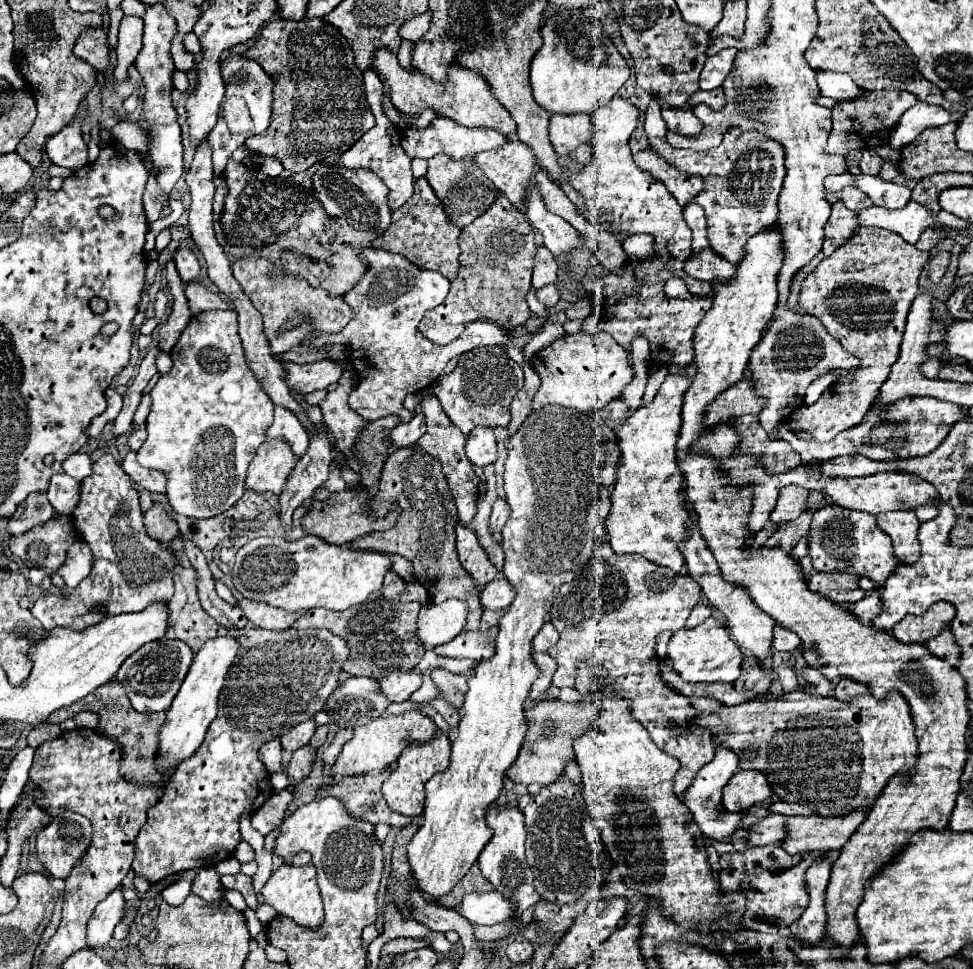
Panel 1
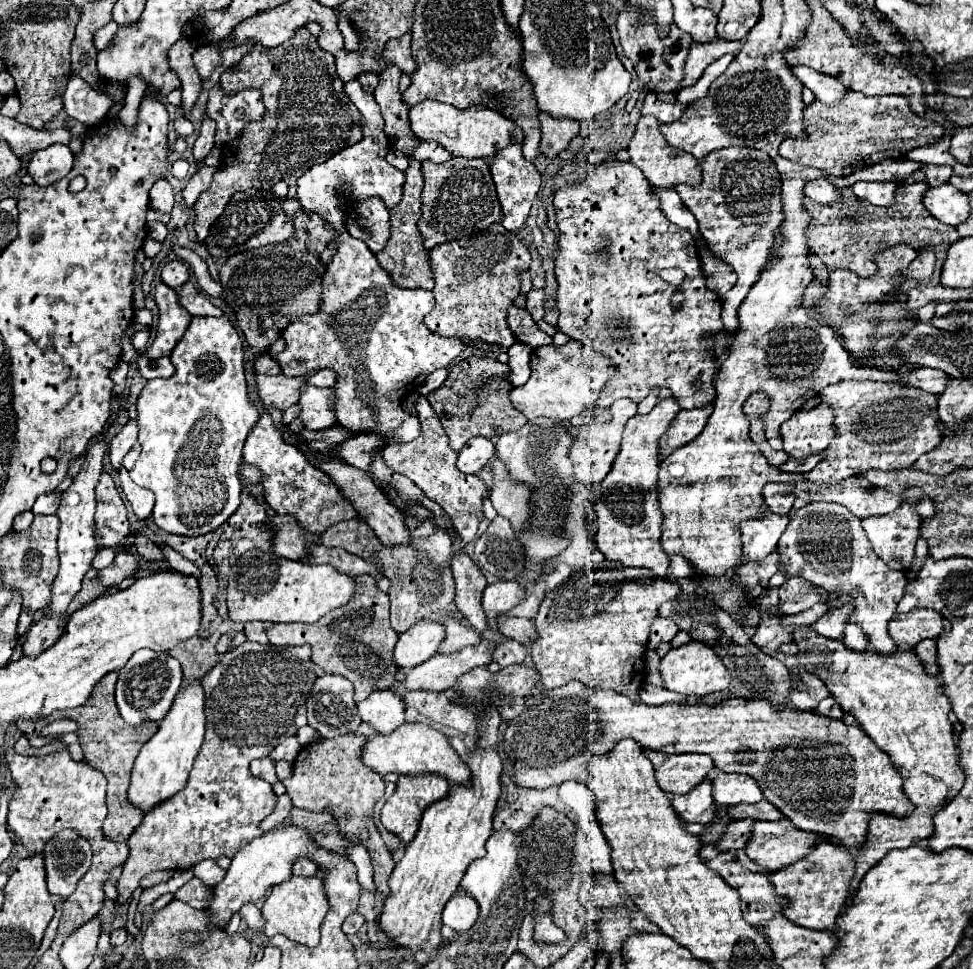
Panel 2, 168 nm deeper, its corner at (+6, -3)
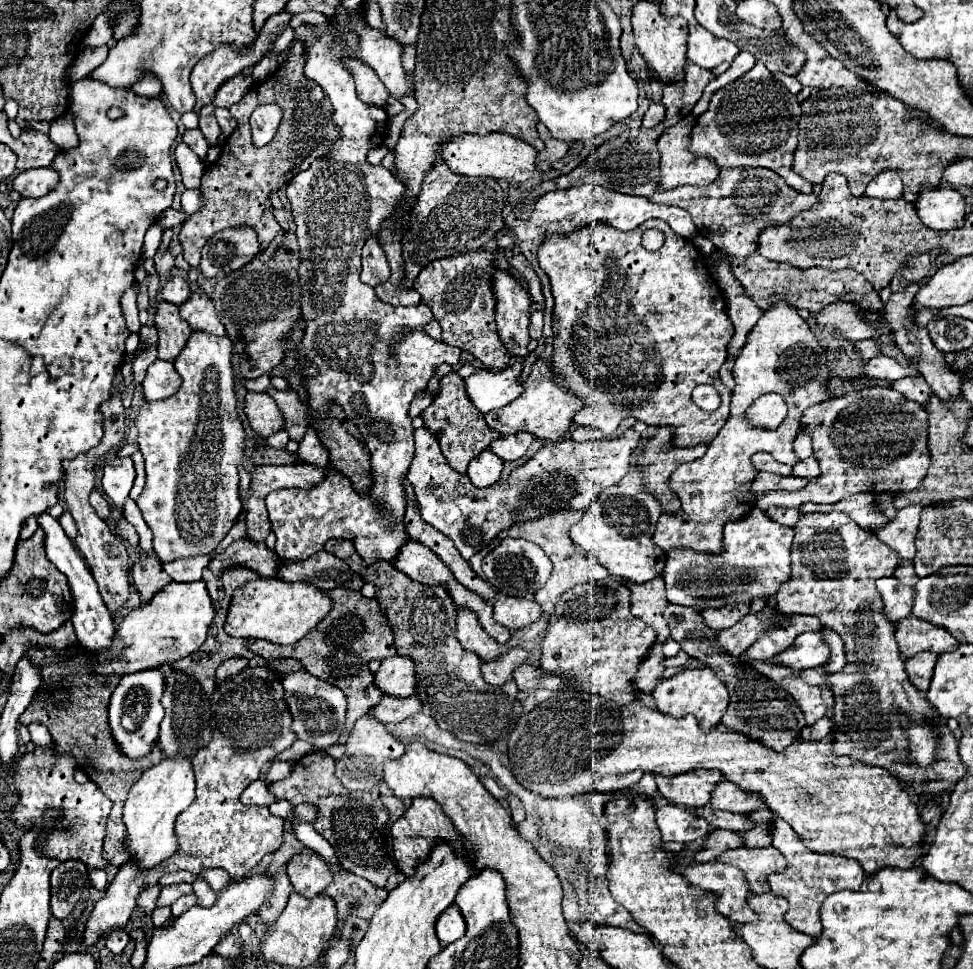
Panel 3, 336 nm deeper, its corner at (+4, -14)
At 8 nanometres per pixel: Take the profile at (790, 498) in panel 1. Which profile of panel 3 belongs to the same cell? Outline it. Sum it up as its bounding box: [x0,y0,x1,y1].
[757,386,929,510]

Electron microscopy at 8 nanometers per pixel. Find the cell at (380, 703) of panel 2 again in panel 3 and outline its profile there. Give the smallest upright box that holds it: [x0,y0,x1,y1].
[335,716,405,790]

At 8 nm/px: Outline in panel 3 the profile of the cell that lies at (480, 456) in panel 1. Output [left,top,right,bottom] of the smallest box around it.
[467,450,503,488]

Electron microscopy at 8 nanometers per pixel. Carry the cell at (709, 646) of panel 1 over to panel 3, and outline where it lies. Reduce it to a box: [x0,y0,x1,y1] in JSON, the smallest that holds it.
[651,668,729,732]

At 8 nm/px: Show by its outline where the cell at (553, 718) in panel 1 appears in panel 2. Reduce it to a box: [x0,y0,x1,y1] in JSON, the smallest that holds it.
[503,681,913,847]

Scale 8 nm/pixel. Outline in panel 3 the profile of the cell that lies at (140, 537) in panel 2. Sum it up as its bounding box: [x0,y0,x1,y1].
[131,554,171,602]

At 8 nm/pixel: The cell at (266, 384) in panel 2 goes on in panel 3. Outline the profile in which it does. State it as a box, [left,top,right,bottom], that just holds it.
[245,392,283,438]

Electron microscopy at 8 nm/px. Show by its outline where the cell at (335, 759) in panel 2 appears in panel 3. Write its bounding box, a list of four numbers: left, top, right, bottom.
[241,752,397,888]

